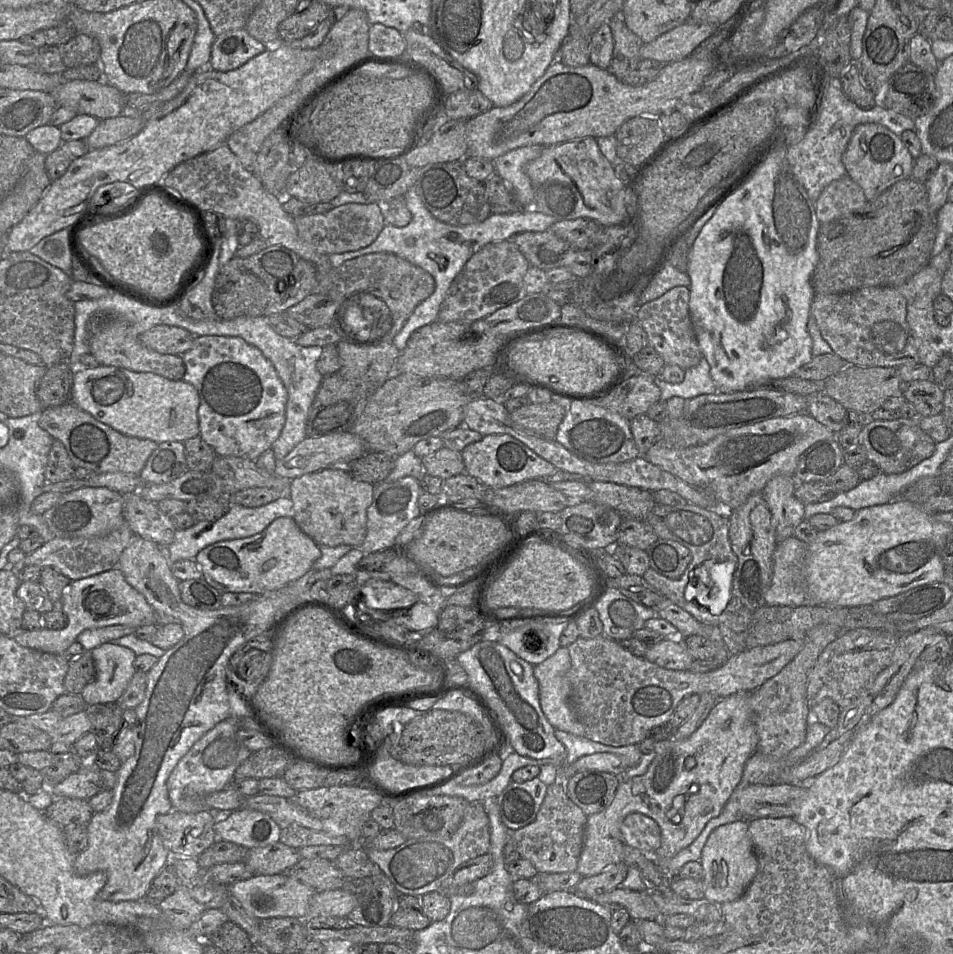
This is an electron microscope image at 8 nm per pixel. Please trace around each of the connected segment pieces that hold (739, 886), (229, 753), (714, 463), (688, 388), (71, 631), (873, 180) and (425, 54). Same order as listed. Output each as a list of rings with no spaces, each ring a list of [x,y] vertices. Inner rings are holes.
[[[735,821],[716,828],[708,837],[699,862],[704,871],[704,898],[723,904],[740,898],[757,874],[758,861],[748,835],[748,821]]]
[[[229,719],[217,723],[179,761],[167,780],[169,798],[174,810],[186,813],[209,811],[206,796],[226,789],[231,784],[238,766],[252,753],[238,740],[238,730]]]
[[[801,412],[795,415],[787,416],[787,417],[779,417],[779,418],[773,418],[769,420],[765,420],[762,422],[750,424],[750,425],[744,425],[738,428],[734,428],[729,430],[728,432],[719,435],[709,441],[706,444],[699,445],[699,446],[692,446],[692,447],[687,447],[687,448],[675,448],[675,447],[668,447],[665,443],[665,441],[660,438],[660,426],[659,426],[659,439],[650,447],[650,449],[646,452],[644,455],[644,458],[652,463],[655,466],[660,467],[661,469],[665,470],[666,472],[669,472],[676,476],[677,478],[683,480],[687,484],[698,488],[699,490],[711,490],[716,499],[723,503],[723,505],[726,507],[726,509],[731,512],[735,510],[736,508],[740,507],[743,505],[746,500],[754,494],[757,493],[762,493],[763,489],[767,485],[767,483],[774,478],[775,476],[778,475],[791,475],[793,476],[795,473],[795,469],[797,467],[799,458],[801,455],[813,444],[823,441],[823,440],[831,440],[831,439],[836,439],[837,433],[834,433],[830,429],[828,429],[826,426],[815,420],[815,418],[811,417],[808,413],[806,412]]]
[[[704,358],[701,359],[698,365],[685,370],[685,377],[681,383],[668,383],[658,378],[657,385],[660,388],[661,401],[667,401],[672,397],[690,400],[699,395],[719,392],[710,376],[710,366]]]
[[[118,567],[94,576],[72,581],[60,603],[68,618],[68,624],[65,628],[52,630],[42,627],[39,630],[31,631],[21,629],[13,635],[15,641],[24,647],[61,655],[77,641],[77,637],[84,630],[113,625],[138,628],[156,624],[158,618],[157,612],[146,598],[126,581],[124,574]]]
[[[876,123],[858,125],[842,156],[847,175],[864,191],[867,201],[879,197],[896,182],[912,176],[914,158],[900,136]]]
[[[411,28],[403,37],[406,49],[402,56],[430,69],[447,94],[478,90],[477,76],[444,51],[430,35]]]

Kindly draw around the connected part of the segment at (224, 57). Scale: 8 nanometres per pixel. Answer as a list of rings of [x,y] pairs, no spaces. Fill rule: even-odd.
[[[245,28],[231,30],[214,40],[209,68],[220,72],[231,71],[266,49],[267,46],[253,38]]]

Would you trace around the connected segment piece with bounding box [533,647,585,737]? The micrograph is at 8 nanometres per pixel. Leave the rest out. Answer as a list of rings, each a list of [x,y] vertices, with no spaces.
[[[559,647],[552,656],[533,667],[533,675],[539,685],[540,707],[548,722],[557,730],[584,737],[585,726],[578,720],[571,705],[571,685],[567,679],[570,667],[568,648]]]

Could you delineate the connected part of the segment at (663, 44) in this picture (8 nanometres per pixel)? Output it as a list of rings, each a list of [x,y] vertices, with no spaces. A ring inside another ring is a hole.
[[[686,21],[652,42],[644,44],[639,52],[640,59],[650,59],[662,64],[682,60],[694,53],[720,27],[724,26]]]

